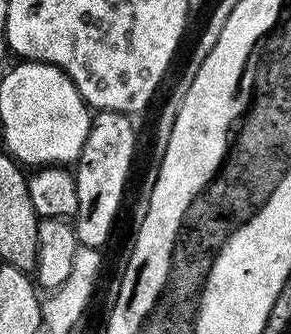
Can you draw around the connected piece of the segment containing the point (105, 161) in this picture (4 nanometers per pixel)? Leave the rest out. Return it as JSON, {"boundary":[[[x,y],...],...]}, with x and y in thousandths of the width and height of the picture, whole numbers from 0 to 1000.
{"boundary":[[[409,329],[340,332],[316,356],[296,431],[254,497],[268,575],[254,674],[271,734],[357,743],[399,677],[399,650],[426,605],[426,566],[440,557],[440,518],[454,509],[454,470],[467,461],[467,389],[454,362]]]}

